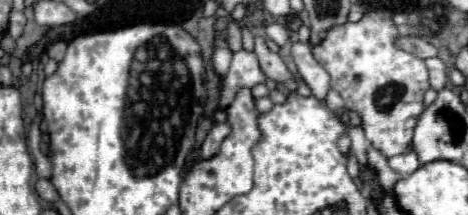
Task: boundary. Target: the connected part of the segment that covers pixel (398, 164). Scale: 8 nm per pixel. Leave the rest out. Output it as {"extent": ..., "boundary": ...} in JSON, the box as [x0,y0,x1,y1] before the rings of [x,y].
{"extent":[389,152,419,176],"boundary":[[[407,152],[407,154],[401,154],[401,156],[389,158],[389,166],[391,166],[391,170],[399,170],[399,174],[407,176],[407,174],[411,174],[419,168],[419,160],[417,160],[415,152]]]}

